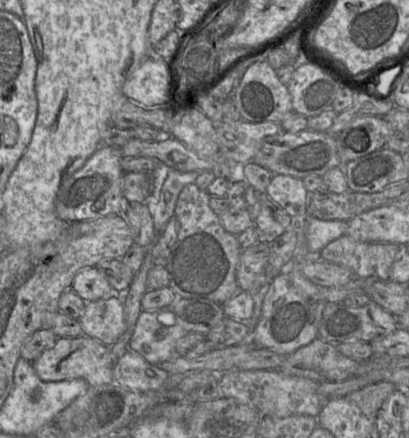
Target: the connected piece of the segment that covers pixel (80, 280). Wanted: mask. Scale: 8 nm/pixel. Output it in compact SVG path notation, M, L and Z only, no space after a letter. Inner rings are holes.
M97 266L80 269L74 276L71 289L86 303L109 296L113 292L106 275Z

